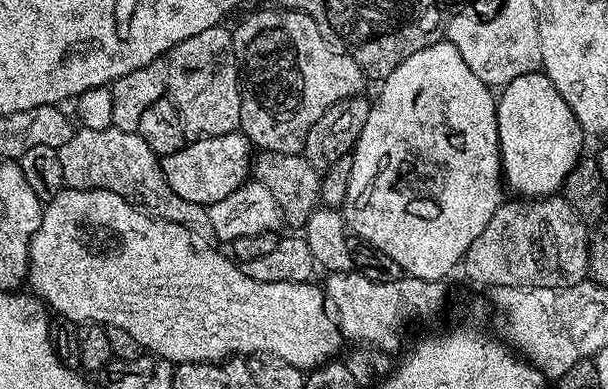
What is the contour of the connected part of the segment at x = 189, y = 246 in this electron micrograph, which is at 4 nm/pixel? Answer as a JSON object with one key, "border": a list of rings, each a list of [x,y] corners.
{"border":[[[65,188],[44,206],[44,215],[40,221],[38,232],[34,232],[34,236],[30,240],[26,282],[29,287],[32,285],[33,291],[31,290],[31,293],[41,303],[51,307],[56,314],[66,316],[77,324],[98,322],[105,328],[110,326],[123,328],[125,332],[130,332],[130,336],[134,336],[134,340],[138,340],[141,351],[173,364],[181,362],[223,362],[233,356],[267,356],[282,360],[286,364],[294,364],[300,370],[307,372],[315,370],[317,366],[323,366],[325,362],[335,359],[341,353],[342,335],[340,327],[336,325],[335,317],[326,301],[323,289],[317,283],[315,286],[315,281],[266,284],[262,280],[250,280],[250,276],[246,276],[243,265],[237,264],[227,253],[224,253],[225,255],[219,254],[215,249],[217,249],[215,245],[201,242],[186,228],[182,228],[182,224],[174,224],[164,218],[154,218],[147,210],[114,192]]]}

